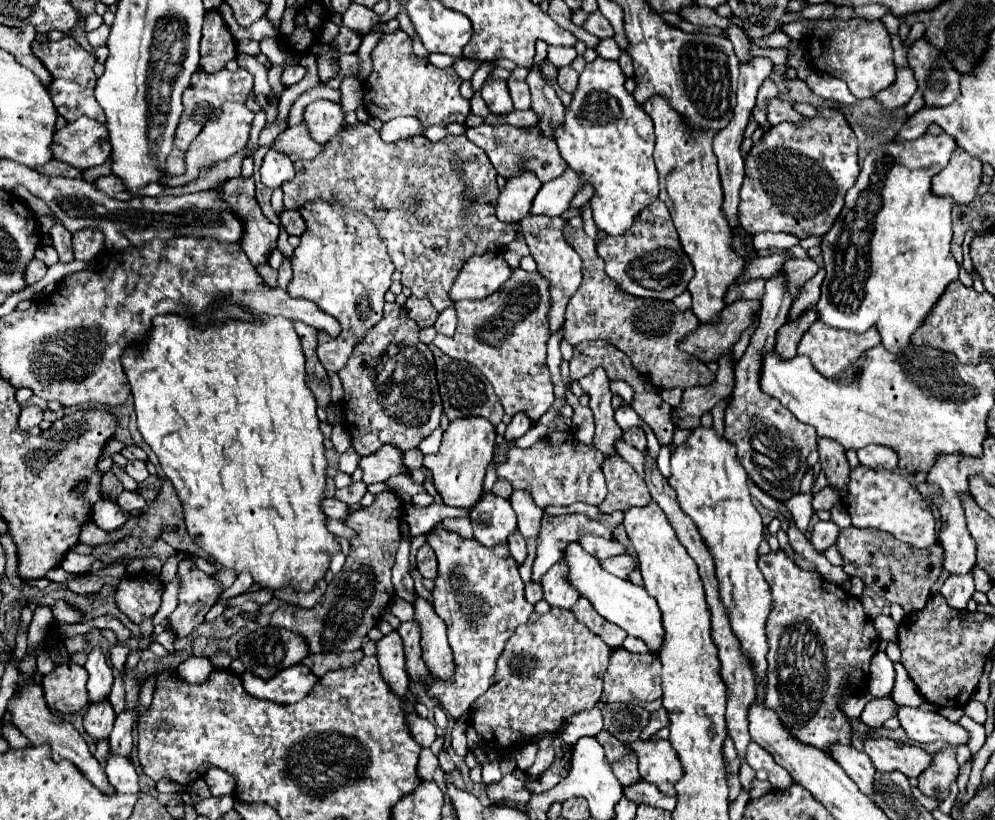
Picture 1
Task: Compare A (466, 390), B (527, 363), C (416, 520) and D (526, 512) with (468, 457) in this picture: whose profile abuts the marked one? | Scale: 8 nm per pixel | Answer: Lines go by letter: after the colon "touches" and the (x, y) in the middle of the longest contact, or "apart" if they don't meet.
A: touches (475, 416)
B: apart
C: touches (456, 507)
D: apart

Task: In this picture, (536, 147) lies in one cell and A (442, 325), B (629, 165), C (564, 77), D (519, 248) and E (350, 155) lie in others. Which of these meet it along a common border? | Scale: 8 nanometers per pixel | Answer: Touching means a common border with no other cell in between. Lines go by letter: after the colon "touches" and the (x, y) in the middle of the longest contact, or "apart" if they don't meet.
A: apart
B: touches (559, 152)
C: apart
D: apart
E: touches (483, 151)

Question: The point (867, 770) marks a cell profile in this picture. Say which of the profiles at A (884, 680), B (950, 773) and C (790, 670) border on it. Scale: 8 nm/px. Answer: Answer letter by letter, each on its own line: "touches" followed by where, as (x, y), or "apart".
A: apart
B: apart
C: touches (838, 742)

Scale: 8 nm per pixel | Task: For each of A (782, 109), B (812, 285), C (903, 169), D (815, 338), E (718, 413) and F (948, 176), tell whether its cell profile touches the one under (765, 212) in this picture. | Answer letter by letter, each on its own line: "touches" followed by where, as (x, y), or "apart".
A: touches (788, 120)
B: apart
C: touches (844, 201)
D: apart
E: apart
F: apart

